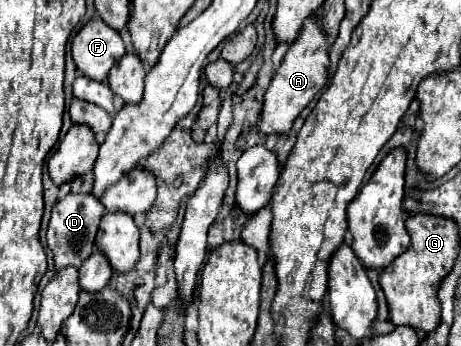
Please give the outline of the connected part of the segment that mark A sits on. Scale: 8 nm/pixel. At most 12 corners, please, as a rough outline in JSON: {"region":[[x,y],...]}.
{"region":[[310,16],[264,96],[262,134],[286,134],[328,82],[330,38]]}

